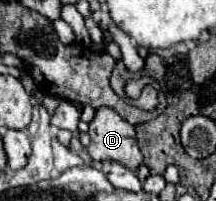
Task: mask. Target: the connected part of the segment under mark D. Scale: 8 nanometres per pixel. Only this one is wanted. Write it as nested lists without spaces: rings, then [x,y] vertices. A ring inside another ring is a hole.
[[[99,107],[89,123],[89,155],[93,161],[117,161],[129,169],[143,163],[143,155],[135,141],[133,125],[127,125],[113,109]]]

